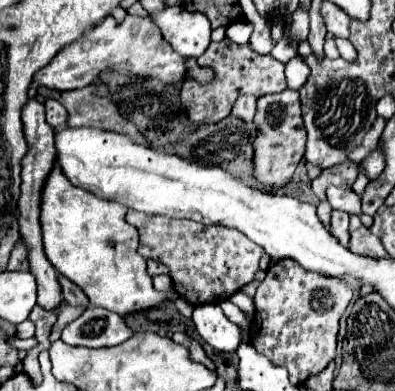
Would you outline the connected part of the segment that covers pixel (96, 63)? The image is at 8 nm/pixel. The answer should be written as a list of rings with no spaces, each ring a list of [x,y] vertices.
[[[106,16],[98,26],[88,30],[88,34],[64,46],[48,66],[38,70],[28,88],[28,96],[36,98],[38,86],[46,86],[52,90],[84,88],[90,82],[96,82],[98,74],[108,68],[122,74],[144,74],[162,82],[176,82],[186,76],[184,62],[186,58],[172,50],[172,46],[164,40],[160,28],[152,22],[152,18],[126,16],[122,22],[116,22],[112,16]]]

